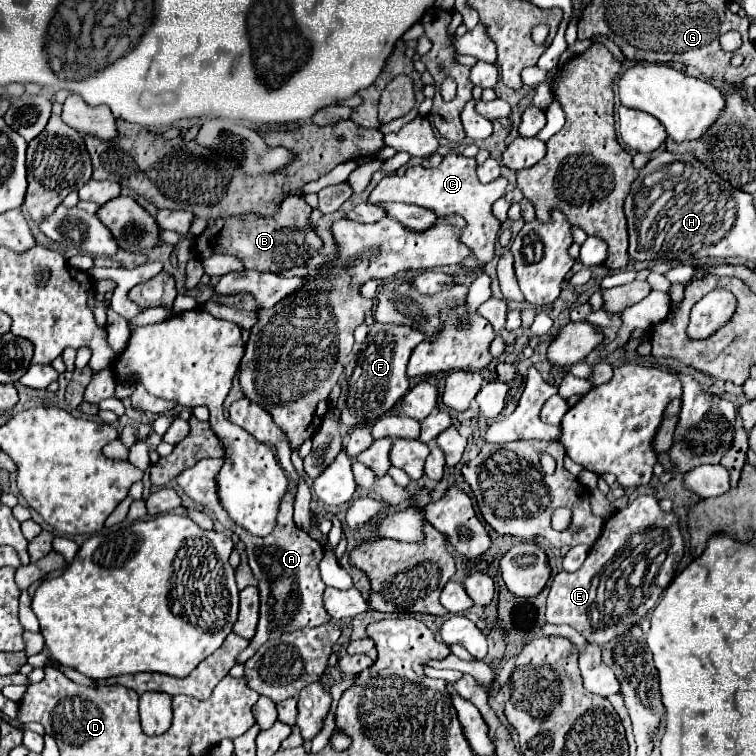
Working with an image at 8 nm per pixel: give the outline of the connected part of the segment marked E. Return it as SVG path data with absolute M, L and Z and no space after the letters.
M637 496L605 522L601 538L593 544L581 570L573 574L559 572L551 580L547 622L569 624L589 642L605 646L629 626L635 626L657 604L677 574L683 550L677 516L663 512L653 496Z

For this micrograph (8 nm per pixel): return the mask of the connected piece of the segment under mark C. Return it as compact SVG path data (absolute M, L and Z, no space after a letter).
M451 152L443 158L439 168L423 168L413 166L405 170L405 176L387 176L383 178L375 190L369 194L369 204L381 202L405 202L433 210L437 216L461 214L467 220L467 228L463 230L463 242L473 250L473 256L485 266L495 256L495 240L501 228L501 222L491 214L491 206L497 198L505 196L507 178L497 178L491 184L481 184L475 174L477 162L475 158L467 158L459 152Z

